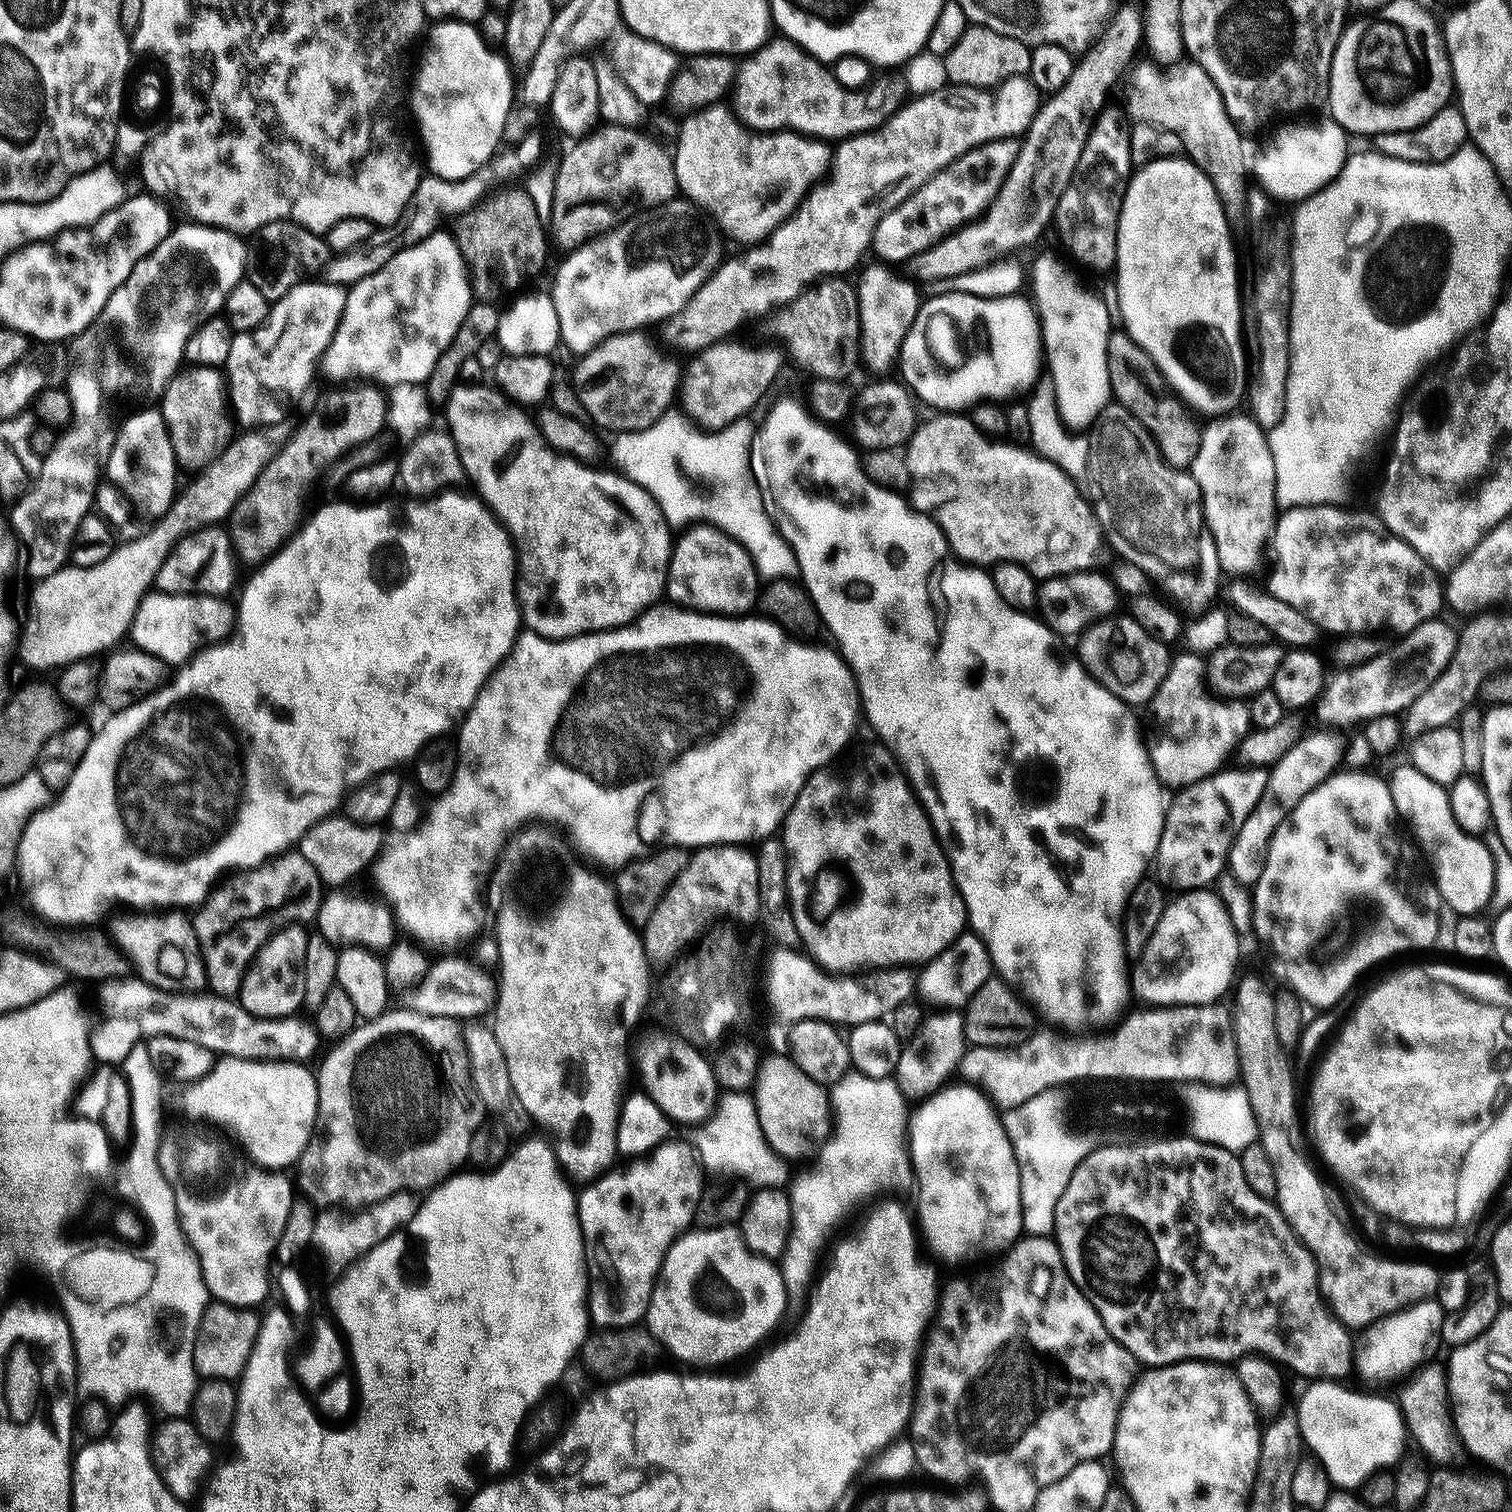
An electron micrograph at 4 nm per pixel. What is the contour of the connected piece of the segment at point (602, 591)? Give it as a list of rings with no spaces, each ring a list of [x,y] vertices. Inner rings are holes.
[[[457,386],[453,388],[442,411],[448,415],[446,431],[456,444],[465,477],[469,481],[472,479],[479,499],[491,508],[492,515],[507,528],[509,536],[512,537],[518,557],[518,599],[523,623],[531,631],[537,632],[539,636],[547,636],[550,640],[570,640],[573,636],[587,636],[590,632],[610,632],[633,623],[636,617],[648,611],[659,601],[656,600],[659,596],[665,595],[668,582],[668,559],[672,556],[674,536],[673,533],[668,533],[670,525],[665,520],[662,510],[657,506],[656,500],[645,488],[639,488],[637,484],[622,474],[617,474],[615,471],[612,471],[613,473],[595,472],[587,463],[555,452],[554,449],[549,448],[544,437],[533,427],[530,420],[530,425],[528,425],[527,418],[520,413],[523,411],[515,403],[505,399],[495,387],[484,387]]]

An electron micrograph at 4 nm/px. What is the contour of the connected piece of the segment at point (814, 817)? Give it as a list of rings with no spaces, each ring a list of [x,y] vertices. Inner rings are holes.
[[[875,743],[869,748],[862,749],[860,757],[853,764],[844,764],[841,768],[825,766],[819,772],[813,772],[812,777],[802,786],[798,798],[792,804],[782,825],[784,851],[788,853],[788,886],[794,886],[794,880],[798,880],[798,870],[814,872],[814,874],[830,874],[838,886],[836,902],[832,904],[832,908],[822,910],[820,916],[816,916],[812,912],[792,914],[794,922],[798,926],[800,944],[808,947],[807,955],[829,974],[860,974],[865,970],[913,966],[912,964],[923,966],[929,960],[933,960],[938,953],[943,952],[945,948],[949,948],[965,931],[968,924],[968,911],[964,908],[960,893],[956,891],[956,883],[952,881],[952,868],[948,864],[948,855],[944,853],[940,839],[937,838],[932,824],[928,821],[928,814],[924,811],[923,804],[917,800],[912,785],[909,784],[895,755],[883,743]]]

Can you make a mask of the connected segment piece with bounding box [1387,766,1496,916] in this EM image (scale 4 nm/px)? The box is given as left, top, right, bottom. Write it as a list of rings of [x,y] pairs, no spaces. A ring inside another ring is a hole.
[[[1405,766],[1396,768],[1392,772],[1392,780],[1387,781],[1388,789],[1392,795],[1392,801],[1396,807],[1396,815],[1401,821],[1412,820],[1412,832],[1416,835],[1418,843],[1424,847],[1428,860],[1432,863],[1430,867],[1434,883],[1440,889],[1440,898],[1445,905],[1448,904],[1460,916],[1470,916],[1483,913],[1489,907],[1492,893],[1496,887],[1496,866],[1492,861],[1492,855],[1487,843],[1480,836],[1471,836],[1458,822],[1454,822],[1454,814],[1450,810],[1450,798],[1448,788],[1443,784],[1435,784],[1426,774],[1422,774],[1417,768]]]

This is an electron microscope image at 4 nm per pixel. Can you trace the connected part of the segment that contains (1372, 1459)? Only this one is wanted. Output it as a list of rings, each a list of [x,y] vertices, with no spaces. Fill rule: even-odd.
[[[1318,1380],[1307,1385],[1309,1388],[1300,1396],[1300,1408],[1295,1409],[1296,1419],[1300,1422],[1300,1437],[1307,1451],[1318,1461],[1329,1481],[1340,1490],[1356,1490],[1368,1483],[1373,1476],[1391,1469],[1396,1459],[1404,1452],[1406,1429],[1404,1417],[1395,1403],[1384,1396],[1362,1396],[1352,1388],[1330,1380]]]

